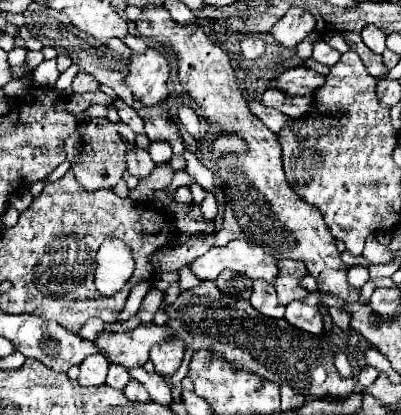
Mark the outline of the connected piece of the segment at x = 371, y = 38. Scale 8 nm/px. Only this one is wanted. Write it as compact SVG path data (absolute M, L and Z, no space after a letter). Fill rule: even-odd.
M367 25L361 31L363 43L373 51L373 53L383 53L385 51L385 33L379 31L375 25Z

